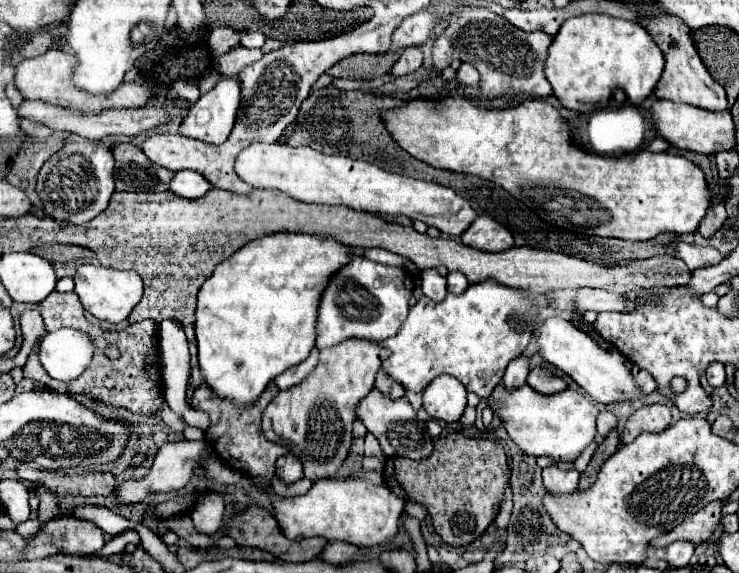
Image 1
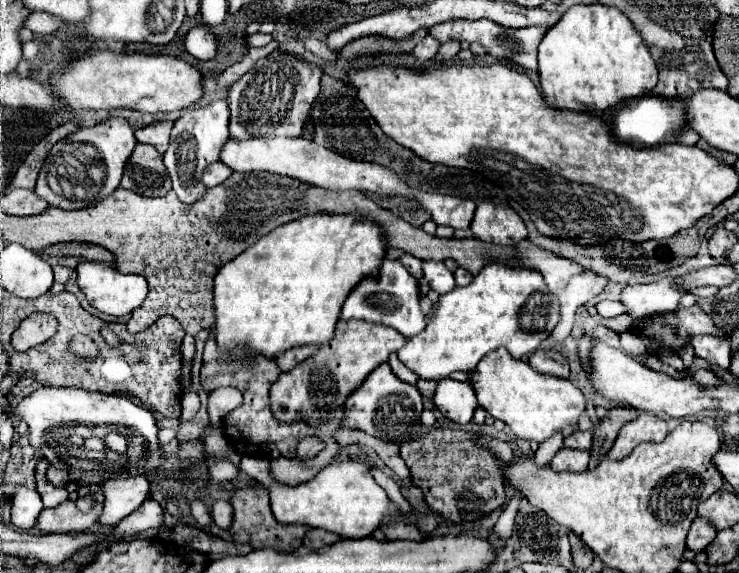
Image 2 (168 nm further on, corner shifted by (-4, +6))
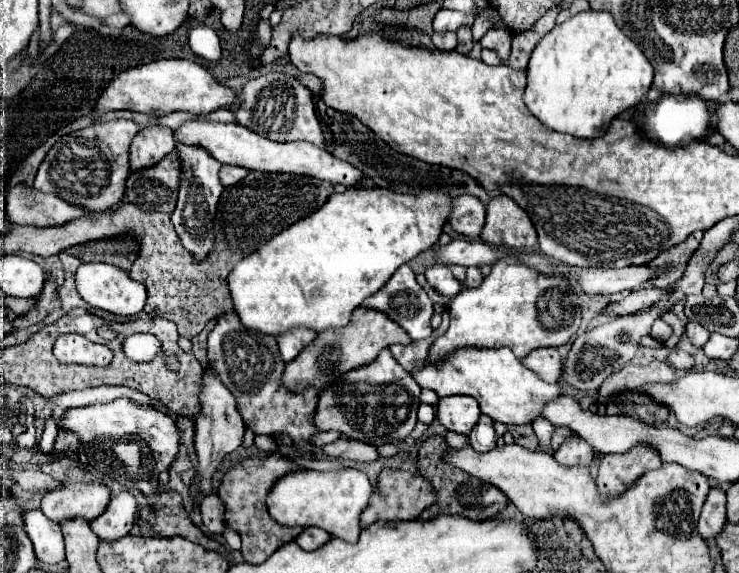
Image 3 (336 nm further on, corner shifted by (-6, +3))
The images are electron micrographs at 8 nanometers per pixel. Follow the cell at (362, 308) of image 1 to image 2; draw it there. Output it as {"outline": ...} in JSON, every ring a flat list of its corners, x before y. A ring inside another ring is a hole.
{"outline":[[384,260,380,266,378,278,364,278,346,298,342,314,344,320,358,318,366,322,384,324,396,328,402,336,412,338,426,328,426,316,420,310,420,290,416,278,398,262,398,260]]}

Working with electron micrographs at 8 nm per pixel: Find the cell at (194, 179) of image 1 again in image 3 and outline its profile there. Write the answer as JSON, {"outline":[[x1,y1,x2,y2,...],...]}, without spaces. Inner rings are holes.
{"outline":[[222,165,222,169,220,169,220,181,222,181,222,185,234,185,234,183,238,183,240,179,244,179,246,173,248,173,248,171,242,169,242,167]]}

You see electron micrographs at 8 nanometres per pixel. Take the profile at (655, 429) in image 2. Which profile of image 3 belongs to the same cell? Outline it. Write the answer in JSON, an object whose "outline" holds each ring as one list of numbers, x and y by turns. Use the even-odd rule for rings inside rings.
{"outline":[[636,443,626,453,608,453,600,459,598,469,598,491,602,495,618,495,628,485,632,485,644,471,658,469,662,459,658,459,658,451,654,447,646,447,644,443]]}

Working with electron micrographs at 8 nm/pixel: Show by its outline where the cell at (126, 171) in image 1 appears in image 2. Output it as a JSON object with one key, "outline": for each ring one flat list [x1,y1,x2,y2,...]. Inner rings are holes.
{"outline":[[136,144,124,168,124,178,120,186,142,196,168,194,172,184,170,184,170,176,164,168,164,162,158,150,146,144]]}

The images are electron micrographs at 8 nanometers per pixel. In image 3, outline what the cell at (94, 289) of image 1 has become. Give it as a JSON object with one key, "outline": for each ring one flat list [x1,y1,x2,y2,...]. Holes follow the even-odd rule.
{"outline":[[82,263,76,273,76,289,90,307,104,309,114,315,132,317,132,315,140,313,146,303,146,287,142,283,130,279,126,271,122,271,114,265,106,265,106,263]]}

